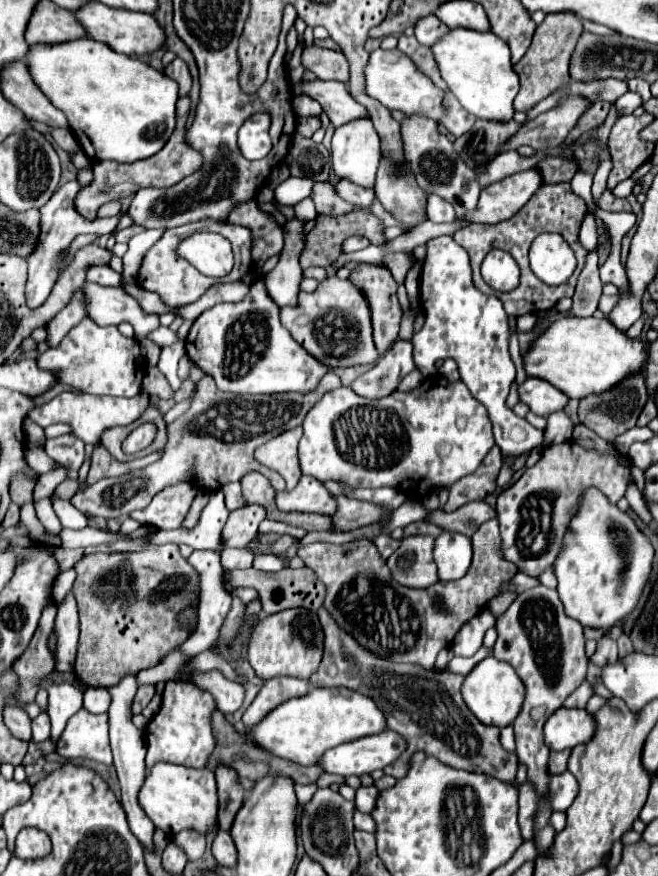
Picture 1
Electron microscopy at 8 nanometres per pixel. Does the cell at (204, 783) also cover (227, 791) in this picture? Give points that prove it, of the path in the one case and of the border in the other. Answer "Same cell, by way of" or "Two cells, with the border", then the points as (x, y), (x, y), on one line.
Two cells, with the border (213, 771), (215, 774), (219, 797), (219, 828)

